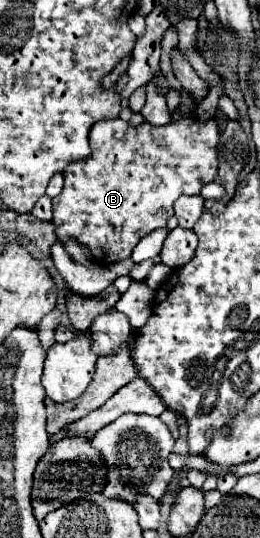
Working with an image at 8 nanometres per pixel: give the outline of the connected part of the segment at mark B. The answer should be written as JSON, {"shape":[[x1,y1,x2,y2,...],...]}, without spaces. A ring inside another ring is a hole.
{"shape":[[114,119,114,121,98,121,94,123,94,127,90,129,90,149,92,149,92,155,88,159,84,159,82,163,74,163,70,167,66,167,66,173,64,173,64,189,62,189,62,195,58,195,58,199,52,201,52,207,54,207,54,225,56,225,56,235,58,235,58,241,60,243,66,243,66,241,76,241,80,245,84,245,90,253,92,253,92,259,98,261,98,263,116,263,116,261,122,261,122,259,128,259,132,255,132,249,138,245,138,241,142,237,146,237,148,233,160,229,160,227,166,227,166,221,174,215,174,201,180,197,180,195,200,195,200,189,214,181,216,179,216,167,218,167,218,159,216,159,216,145,218,145,218,125,214,119,210,121,198,121,198,119,180,119,180,121,170,121,166,125,152,125,148,123,146,119,134,127,130,121,120,121,120,119]]}

